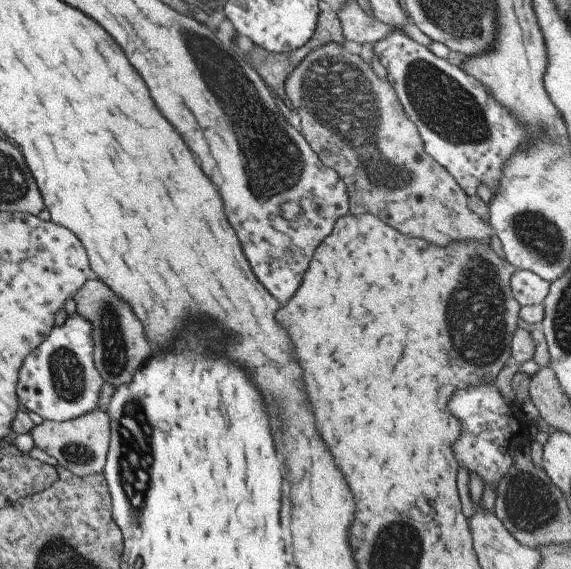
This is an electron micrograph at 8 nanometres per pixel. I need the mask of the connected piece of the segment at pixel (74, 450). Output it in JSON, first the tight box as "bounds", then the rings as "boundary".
{"bounds":[28,409,110,477],"boundary":[[[94,409],[86,415],[66,422],[44,420],[40,425],[34,425],[28,433],[32,435],[35,447],[56,458],[58,464],[67,472],[79,477],[103,473],[108,447],[110,447],[110,419],[105,409]]]}

